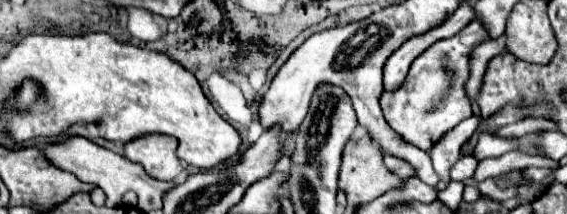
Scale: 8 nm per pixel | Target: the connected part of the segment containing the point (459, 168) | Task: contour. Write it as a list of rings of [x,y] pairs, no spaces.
[[[467,155],[467,157],[461,157],[451,169],[449,169],[449,177],[453,181],[463,181],[467,178],[472,178],[473,173],[477,169],[477,159]]]

